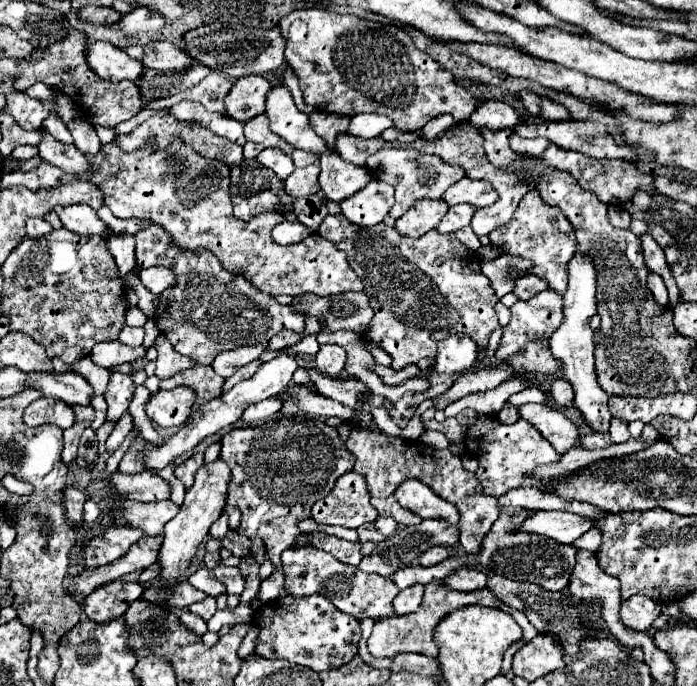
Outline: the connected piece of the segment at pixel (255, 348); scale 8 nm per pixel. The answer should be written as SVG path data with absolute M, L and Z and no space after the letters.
M263 341L257 345L239 347L239 349L231 349L227 353L219 353L219 357L215 357L215 361L213 361L213 369L221 377L231 377L239 367L259 359L259 355L263 351L267 351L267 347L269 347L269 341Z

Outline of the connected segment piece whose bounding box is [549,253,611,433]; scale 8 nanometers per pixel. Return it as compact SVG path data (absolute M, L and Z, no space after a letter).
M575 253L567 265L567 273L569 273L569 285L563 295L563 315L565 317L559 329L549 339L549 345L551 345L551 353L555 353L559 361L563 361L563 375L575 389L575 407L583 413L587 423L597 433L607 433L609 421L611 421L609 405L607 405L609 397L607 393L603 393L603 389L599 389L599 383L595 381L595 357L593 357L595 343L593 343L593 331L589 327L591 317L597 313L597 301L595 301L597 273L595 273L591 255Z

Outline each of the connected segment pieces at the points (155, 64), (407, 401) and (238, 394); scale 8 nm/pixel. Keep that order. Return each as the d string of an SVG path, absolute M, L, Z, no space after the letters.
M151 41L143 49L141 57L145 67L157 69L157 71L167 71L167 69L187 69L191 65L191 59L187 57L185 49L173 45L173 43L163 43L163 41Z
M431 389L423 391L423 393L405 393L395 405L393 409L389 411L389 417L399 425L399 427L405 427L409 423L409 419L413 417L415 409L425 401L425 399L431 399L435 397L435 393Z
M281 355L281 357L273 359L273 361L263 363L253 377L249 377L249 379L237 383L231 391L223 393L221 397L215 397L215 399L211 399L209 403L201 405L201 407L189 417L189 421L187 421L175 435L165 435L165 437L161 439L161 443L151 443L151 441L147 441L147 443L143 445L143 465L145 465L145 469L147 469L147 471L159 471L159 469L167 467L169 463L173 463L173 461L175 461L177 457L181 457L183 453L191 451L191 449L193 449L197 443L201 443L205 437L209 437L209 435L221 431L223 427L235 425L235 423L241 419L243 411L245 411L251 403L269 399L269 397L273 397L273 395L279 395L279 393L293 381L293 373L295 373L297 367L299 367L297 361L295 361L293 357L289 357L289 355Z

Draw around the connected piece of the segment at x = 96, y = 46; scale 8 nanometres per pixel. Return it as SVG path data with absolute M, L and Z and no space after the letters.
M97 41L89 45L87 51L87 61L91 69L107 81L139 81L143 77L143 65L141 61L129 57L123 49L107 43L107 41Z

